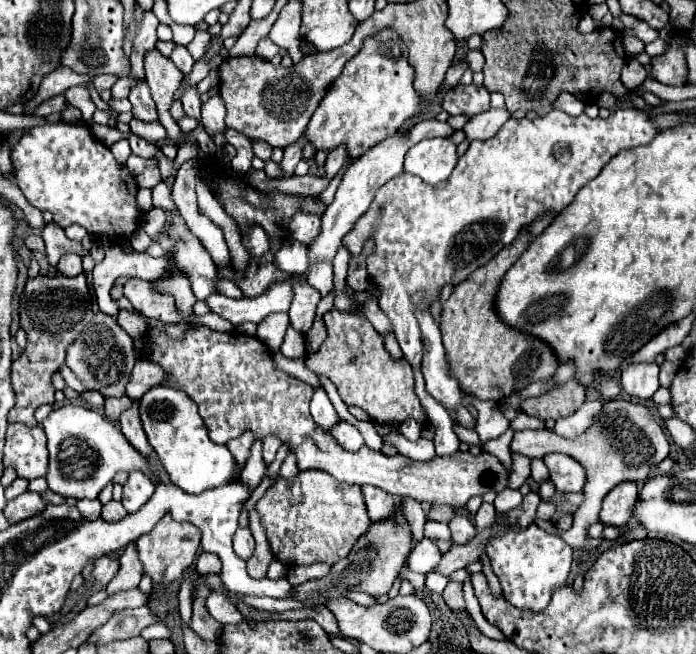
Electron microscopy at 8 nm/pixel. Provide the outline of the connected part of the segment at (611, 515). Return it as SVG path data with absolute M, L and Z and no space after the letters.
M634 482L618 484L602 502L600 522L606 526L626 526L632 518L630 508L634 508L634 500L638 500L638 486Z

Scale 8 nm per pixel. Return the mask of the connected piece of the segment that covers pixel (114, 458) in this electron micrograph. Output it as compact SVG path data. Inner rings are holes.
M66 404L54 408L50 416L42 422L44 432L48 436L48 488L62 496L72 496L76 500L88 498L94 500L98 492L112 482L114 474L122 472L150 472L150 476L160 484L160 478L152 470L152 464L146 456L142 456L124 436L122 430L104 416L102 410L92 410L78 404ZM94 450L94 452L92 452Z

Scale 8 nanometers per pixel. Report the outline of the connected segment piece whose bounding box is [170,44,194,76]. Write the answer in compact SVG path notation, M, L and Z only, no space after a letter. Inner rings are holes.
M176 44L174 50L172 50L172 54L170 54L170 58L172 58L172 62L184 72L184 76L190 74L190 70L192 70L192 66L194 66L194 60L192 60L192 56L190 56L190 52L188 52L186 46Z

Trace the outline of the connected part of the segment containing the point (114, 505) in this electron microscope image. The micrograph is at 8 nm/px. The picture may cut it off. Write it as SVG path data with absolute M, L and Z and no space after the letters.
M108 502L108 504L104 504L102 506L102 518L104 520L108 520L108 522L118 522L118 520L122 520L124 516L126 516L128 512L126 512L126 508L120 504L120 502Z

